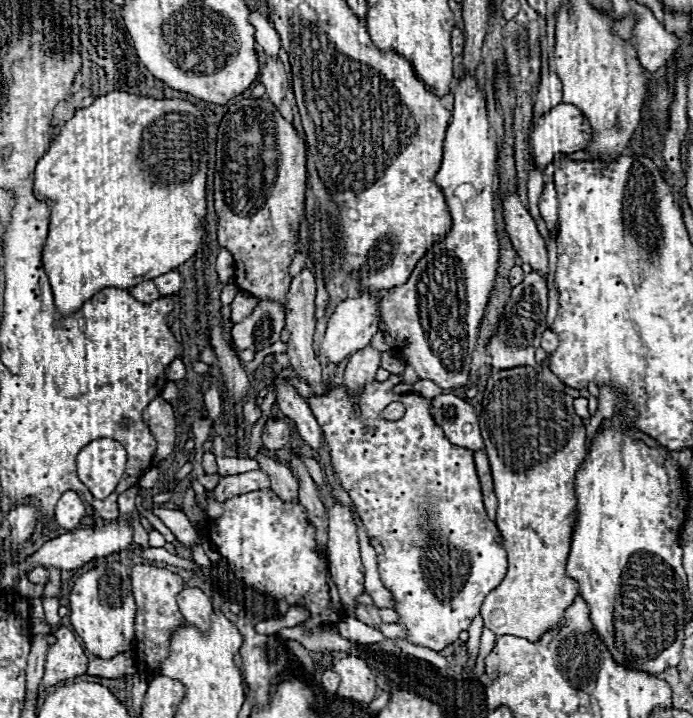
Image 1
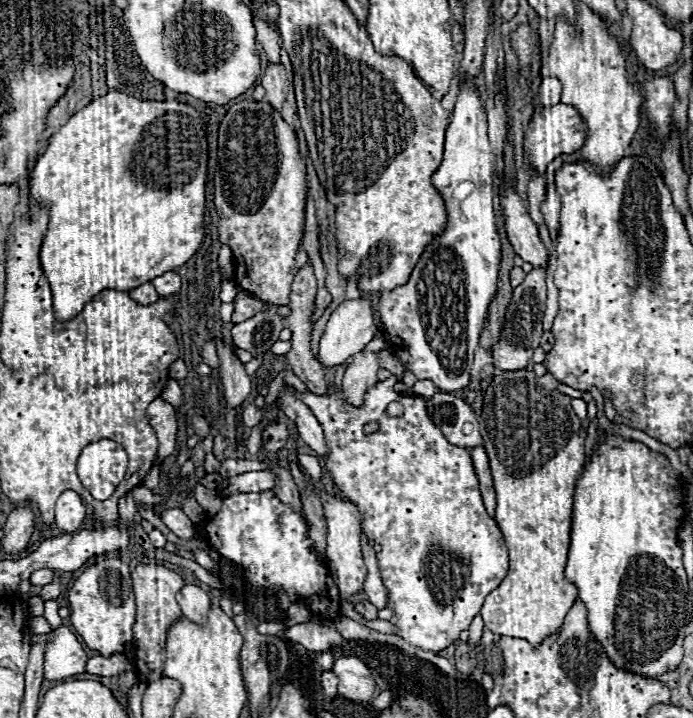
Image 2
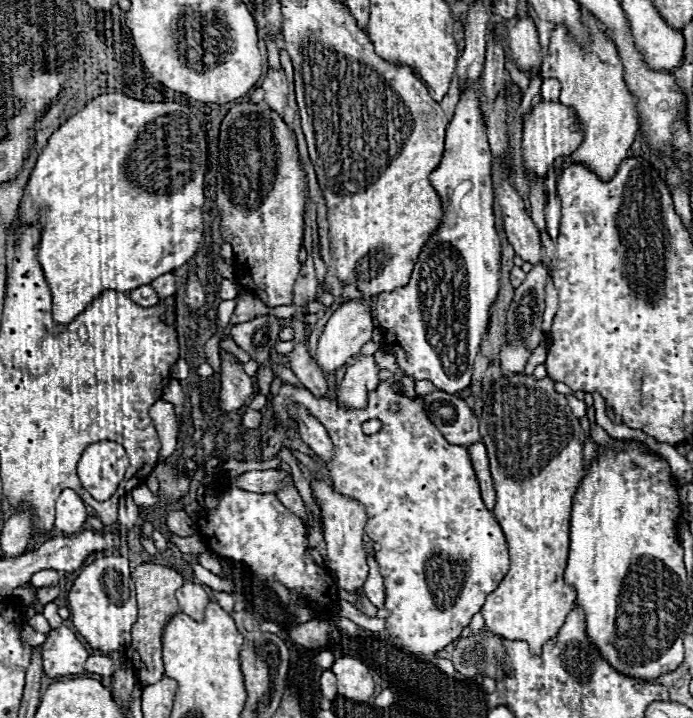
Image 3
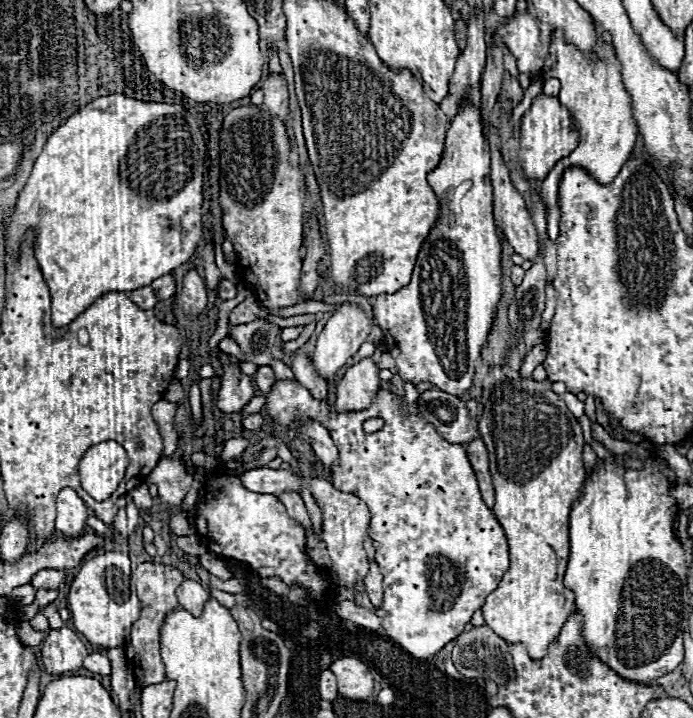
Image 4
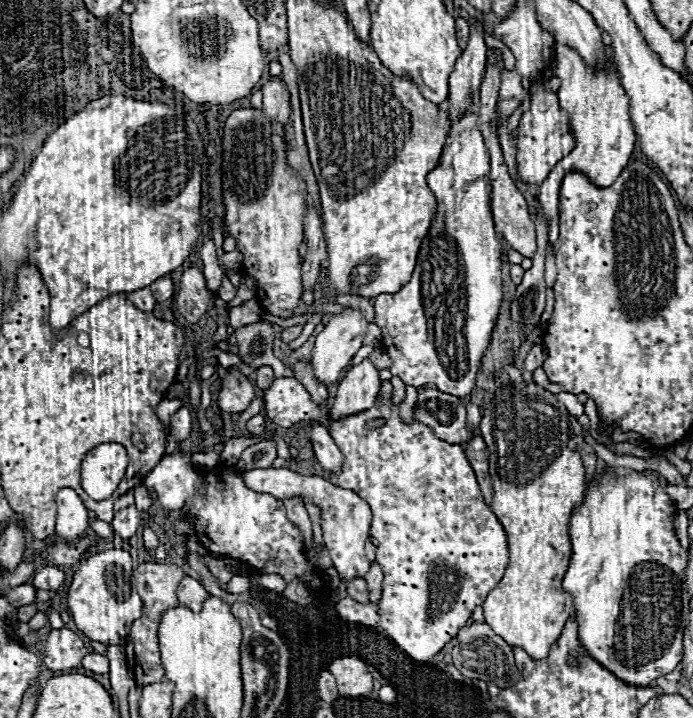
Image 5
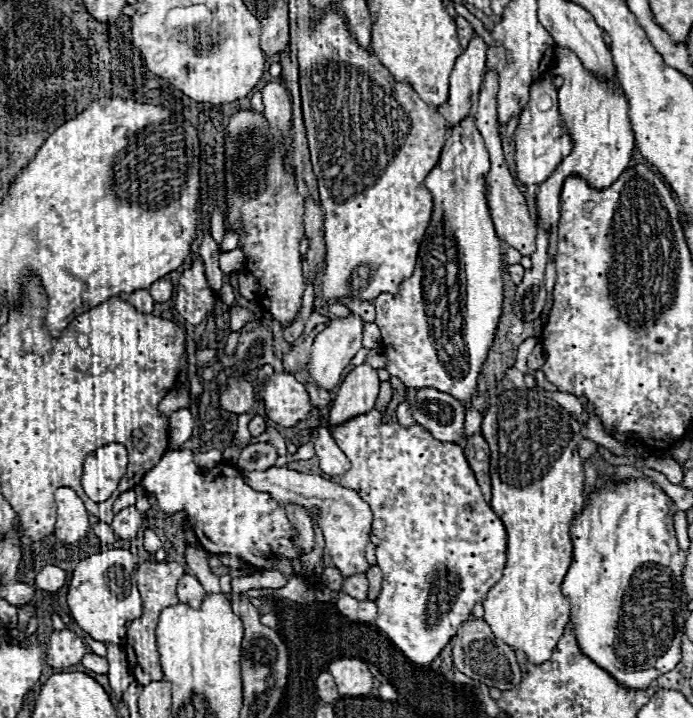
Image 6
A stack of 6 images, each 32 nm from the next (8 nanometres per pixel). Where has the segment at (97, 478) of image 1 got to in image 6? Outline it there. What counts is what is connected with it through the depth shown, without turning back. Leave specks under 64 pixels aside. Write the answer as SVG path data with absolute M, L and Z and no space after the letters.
M106 444L94 450L86 458L82 474L82 486L88 498L94 502L106 500L126 474L126 464L128 456L124 444Z

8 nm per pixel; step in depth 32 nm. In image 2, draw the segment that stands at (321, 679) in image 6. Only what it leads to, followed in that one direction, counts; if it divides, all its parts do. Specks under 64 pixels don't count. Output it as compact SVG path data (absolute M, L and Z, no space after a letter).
M330 670L322 672L322 690L324 690L324 694L326 694L328 698L336 696L336 686L338 686L338 678L336 678L336 674L330 672Z

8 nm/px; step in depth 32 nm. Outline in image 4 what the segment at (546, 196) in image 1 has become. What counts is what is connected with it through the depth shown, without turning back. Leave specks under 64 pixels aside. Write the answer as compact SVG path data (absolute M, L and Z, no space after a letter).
M556 206L556 208L552 208L550 214L548 214L548 236L550 236L552 242L554 242L556 236L558 236L558 218L560 218L560 212L558 212L558 206Z

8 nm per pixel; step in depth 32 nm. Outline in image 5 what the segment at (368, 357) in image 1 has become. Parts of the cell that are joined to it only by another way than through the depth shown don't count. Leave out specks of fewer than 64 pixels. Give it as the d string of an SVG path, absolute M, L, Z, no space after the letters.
M364 360L358 366L352 366L352 370L346 372L344 380L338 386L336 400L330 410L332 420L366 412L368 408L374 406L378 390L380 390L378 368L374 368L368 360Z

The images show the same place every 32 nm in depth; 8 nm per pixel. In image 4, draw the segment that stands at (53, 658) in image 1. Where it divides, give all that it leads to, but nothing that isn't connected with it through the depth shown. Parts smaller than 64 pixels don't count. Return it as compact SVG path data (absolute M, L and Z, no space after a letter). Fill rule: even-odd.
M70 628L52 630L46 642L42 644L42 660L44 668L50 674L64 674L82 668L82 660L88 656L86 646L78 640L78 636ZM76 638L76 640L74 640ZM74 642L74 644L72 644ZM82 646L82 648L80 648Z

